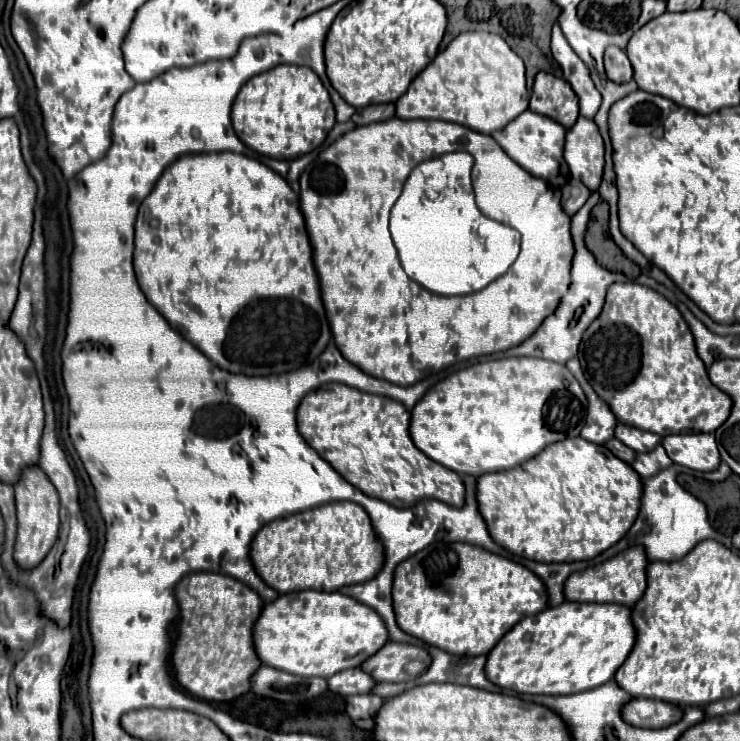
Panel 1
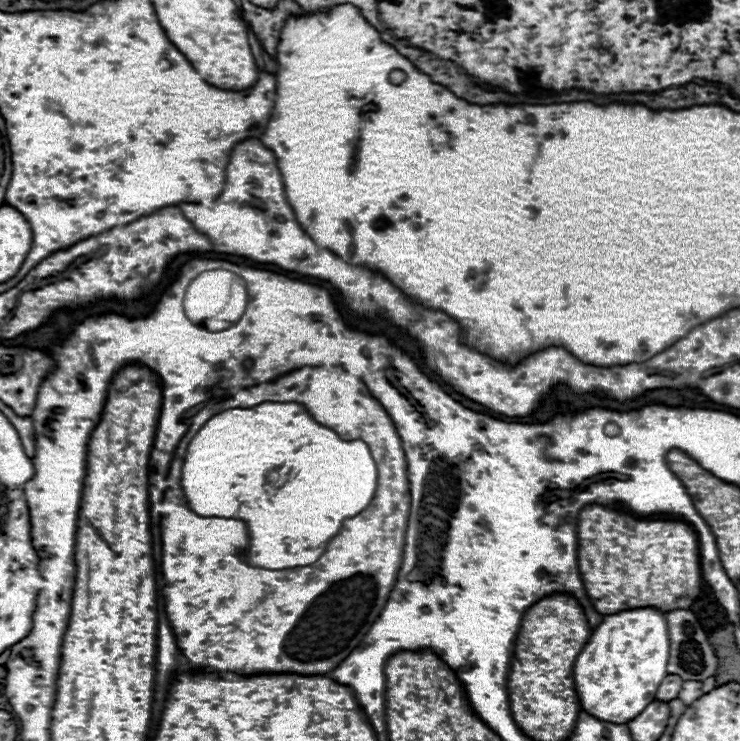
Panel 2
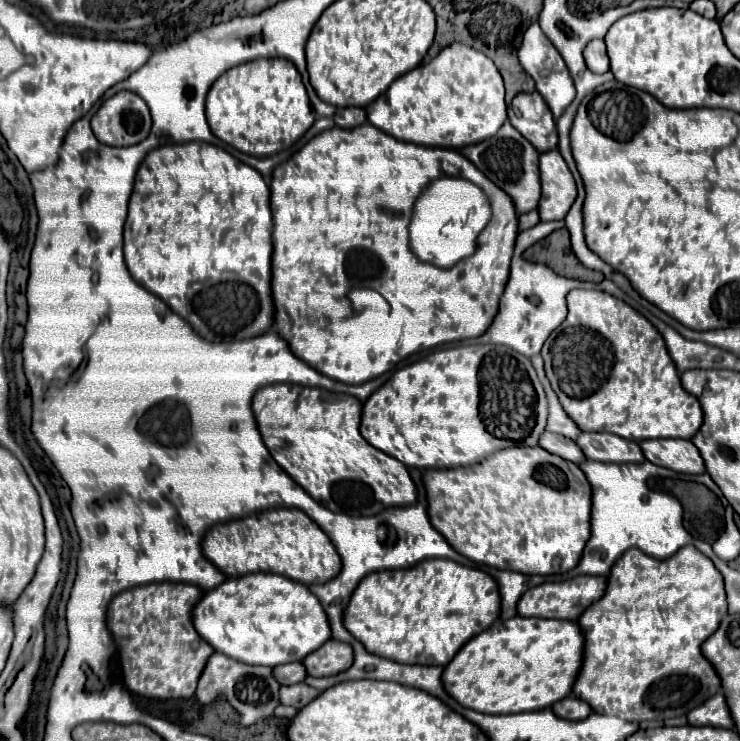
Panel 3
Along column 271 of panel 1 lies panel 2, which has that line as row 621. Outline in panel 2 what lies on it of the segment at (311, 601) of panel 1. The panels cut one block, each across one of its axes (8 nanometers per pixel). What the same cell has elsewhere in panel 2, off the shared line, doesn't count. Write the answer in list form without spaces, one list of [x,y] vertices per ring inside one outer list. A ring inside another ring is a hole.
[[[634,608],[604,616],[574,664],[574,688],[582,710],[612,724],[634,720],[654,700],[658,686],[668,676],[668,652],[668,624],[660,610]]]

